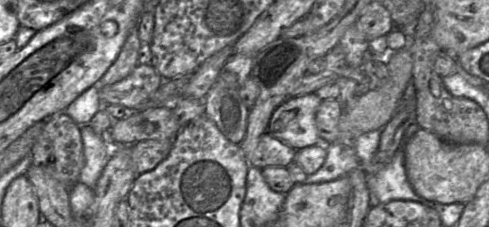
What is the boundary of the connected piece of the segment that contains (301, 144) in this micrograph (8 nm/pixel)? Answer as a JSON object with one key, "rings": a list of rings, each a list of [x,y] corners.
{"rings":[[[314,92],[287,98],[272,113],[267,131],[295,150],[322,144],[315,122],[322,101]]]}

